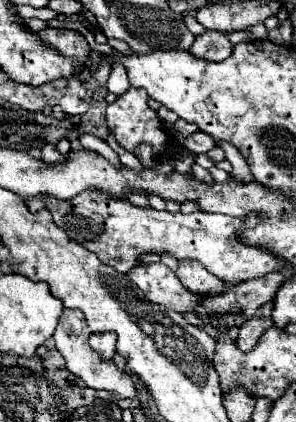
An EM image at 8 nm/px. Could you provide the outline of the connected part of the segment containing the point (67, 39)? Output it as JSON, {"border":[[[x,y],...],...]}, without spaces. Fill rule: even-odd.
{"border":[[[47,28],[43,32],[37,32],[41,40],[45,40],[47,44],[51,44],[53,48],[57,48],[63,56],[75,58],[79,62],[87,60],[87,40],[81,32],[77,30],[55,30],[55,28]]]}

